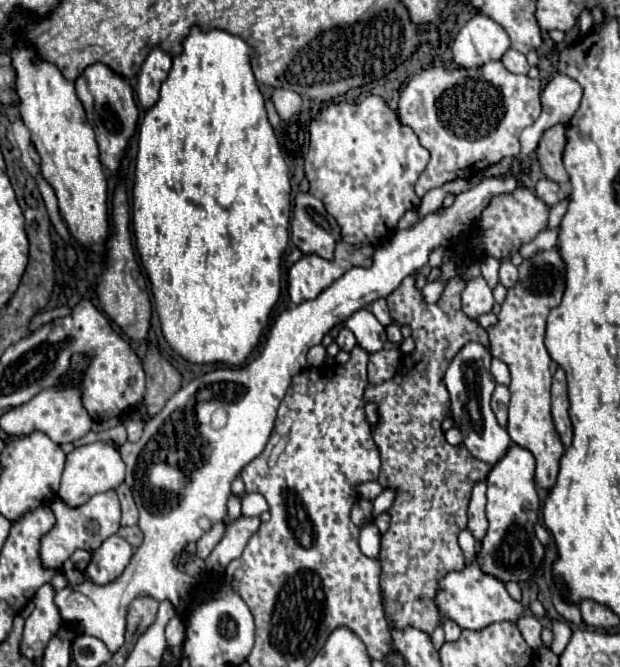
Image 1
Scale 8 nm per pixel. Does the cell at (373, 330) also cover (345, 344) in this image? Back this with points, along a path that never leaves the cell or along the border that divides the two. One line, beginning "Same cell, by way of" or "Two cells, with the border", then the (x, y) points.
Two cells, with the border (335, 339), (336, 336), (338, 336), (338, 332), (340, 332), (340, 328), (345, 327), (349, 328), (354, 333), (357, 343)

